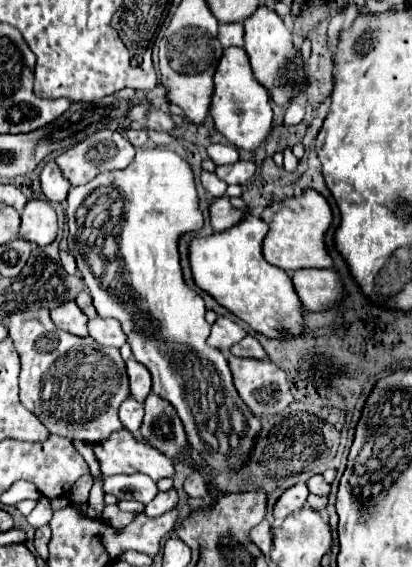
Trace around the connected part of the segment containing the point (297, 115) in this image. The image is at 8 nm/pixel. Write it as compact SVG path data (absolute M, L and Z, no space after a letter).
M292 101L292 103L288 105L286 115L284 115L284 123L286 123L286 125L296 125L296 123L300 123L300 121L304 119L304 113L306 113L306 109L304 109L302 105L298 105L296 101Z

